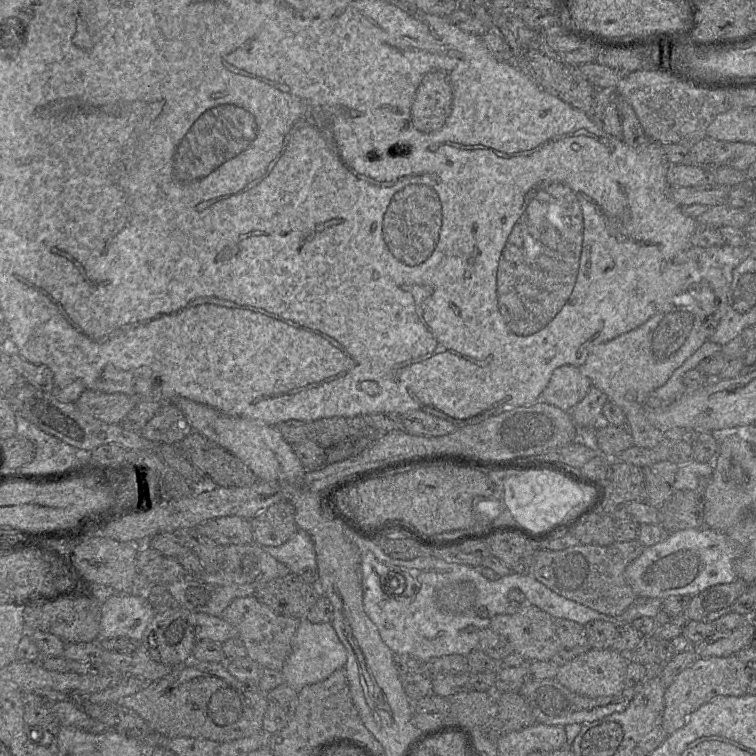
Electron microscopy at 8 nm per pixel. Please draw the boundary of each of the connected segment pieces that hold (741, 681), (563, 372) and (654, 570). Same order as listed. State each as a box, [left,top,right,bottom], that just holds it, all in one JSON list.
[[663,656,752,735],[541,365,591,412],[624,529,741,599]]

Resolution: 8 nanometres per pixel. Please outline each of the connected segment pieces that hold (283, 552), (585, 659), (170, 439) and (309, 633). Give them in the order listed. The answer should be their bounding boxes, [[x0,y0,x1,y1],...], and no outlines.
[[261,530,317,574],[556,649,628,697],[140,402,192,444],[281,617,346,692]]

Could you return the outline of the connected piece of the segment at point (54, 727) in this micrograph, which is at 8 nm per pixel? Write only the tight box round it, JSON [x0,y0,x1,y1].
[22,692,60,736]

